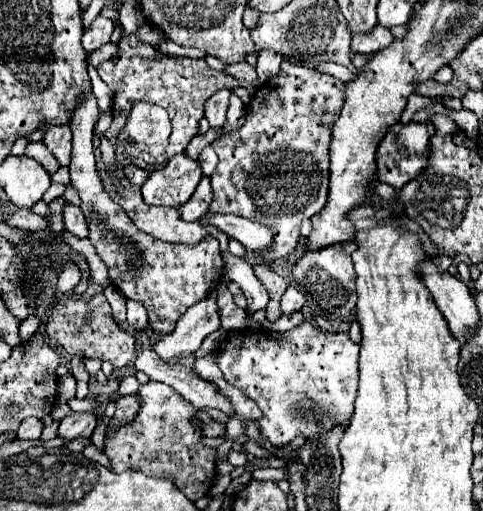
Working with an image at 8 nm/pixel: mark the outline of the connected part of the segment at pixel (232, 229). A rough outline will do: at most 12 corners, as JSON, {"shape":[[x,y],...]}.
{"shape":[[203,215],[199,223],[237,239],[247,251],[265,253],[273,233],[239,215]]}

